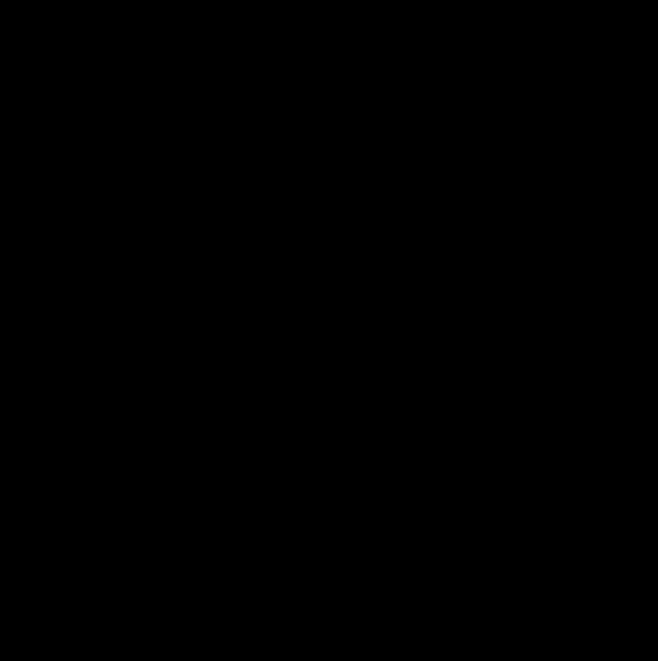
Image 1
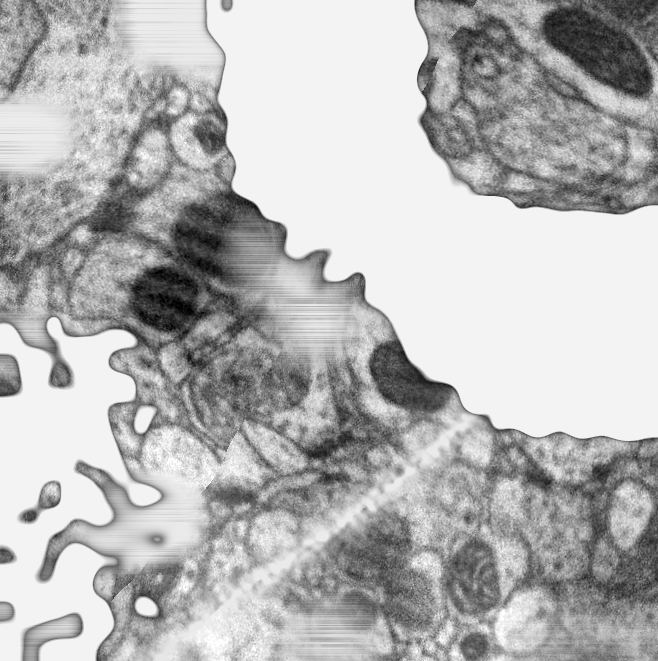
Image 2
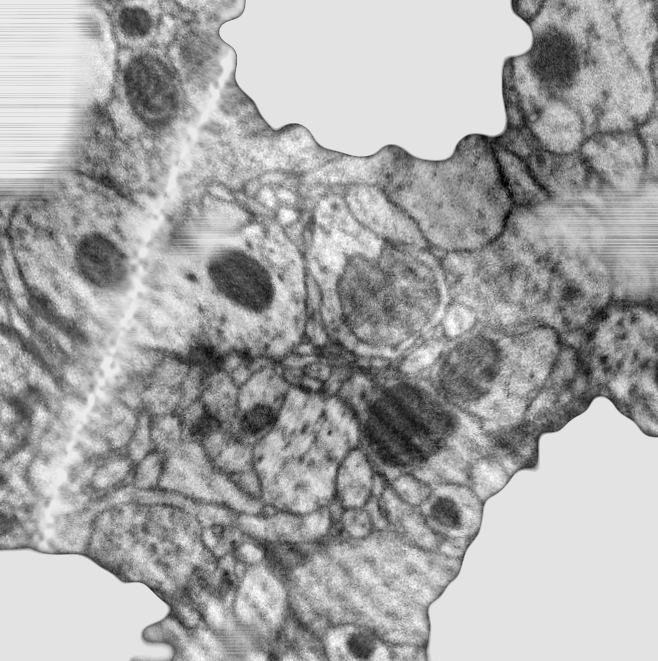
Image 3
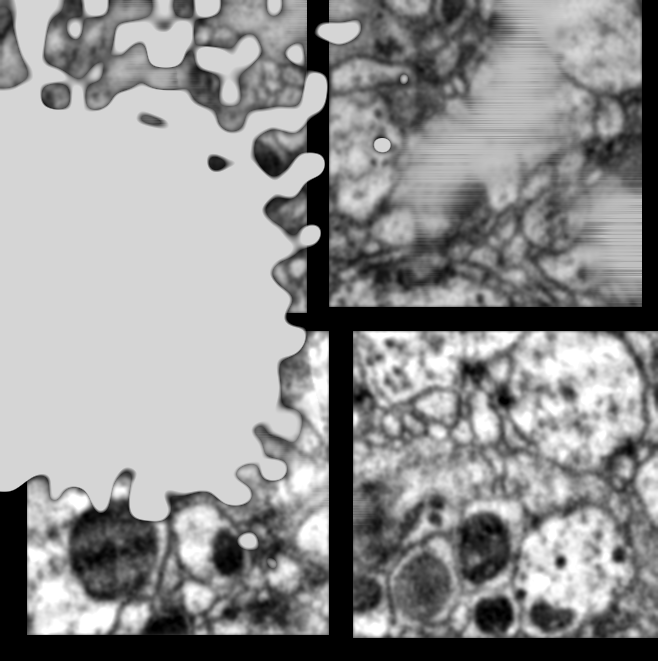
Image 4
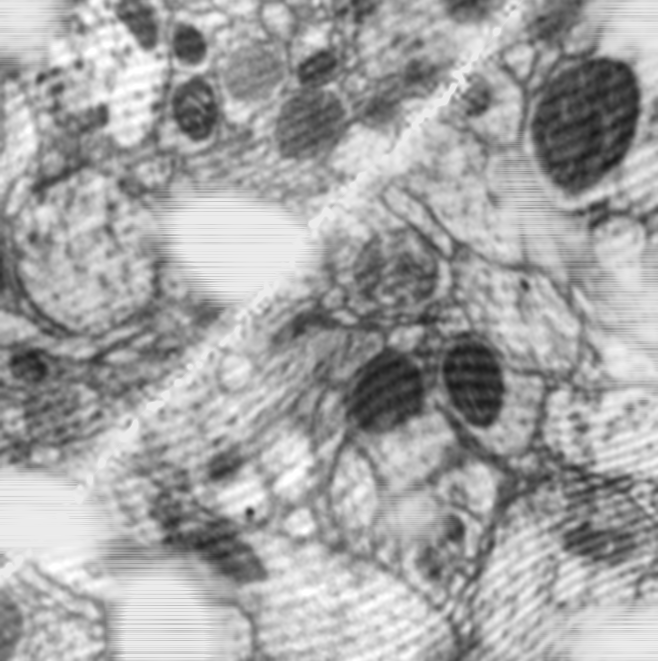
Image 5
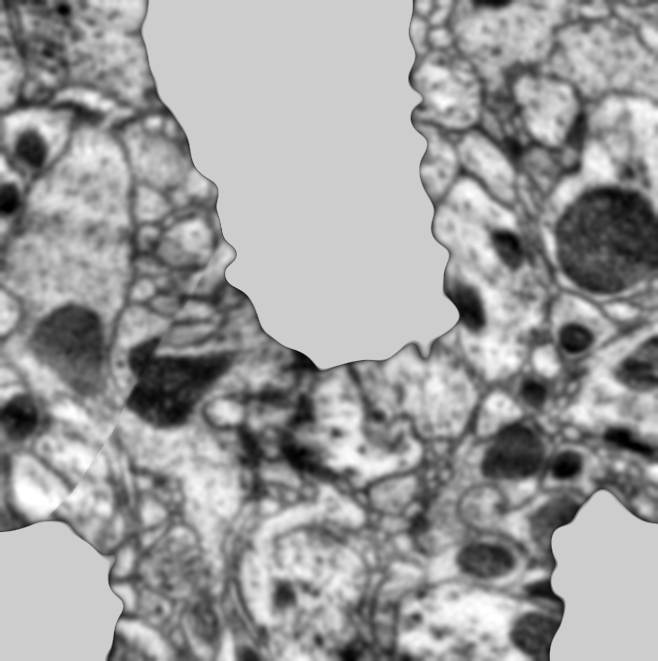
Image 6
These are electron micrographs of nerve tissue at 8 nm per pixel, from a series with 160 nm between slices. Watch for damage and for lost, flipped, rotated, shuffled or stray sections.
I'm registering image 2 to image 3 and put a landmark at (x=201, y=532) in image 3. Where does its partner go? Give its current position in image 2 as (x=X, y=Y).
(x=476, y=132)

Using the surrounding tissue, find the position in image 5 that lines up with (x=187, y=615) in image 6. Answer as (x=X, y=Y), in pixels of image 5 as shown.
(x=10, y=380)

